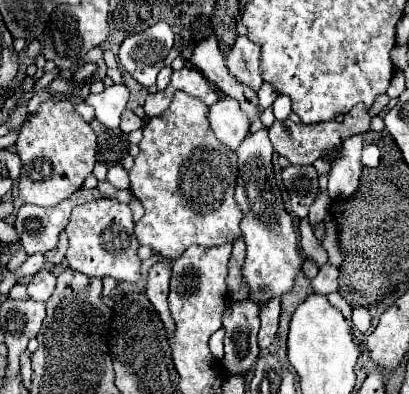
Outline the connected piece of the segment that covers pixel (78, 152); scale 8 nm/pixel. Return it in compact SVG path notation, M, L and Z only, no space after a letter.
M52 96L44 102L22 126L16 140L16 154L22 160L18 196L24 204L56 206L76 190L82 188L86 176L92 174L96 164L96 134L76 114L74 104L68 98Z

